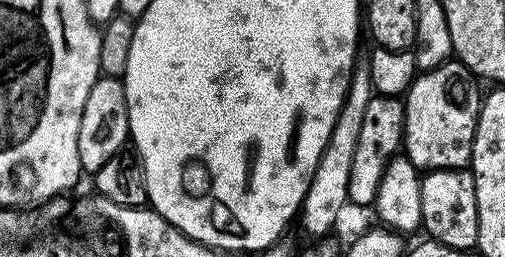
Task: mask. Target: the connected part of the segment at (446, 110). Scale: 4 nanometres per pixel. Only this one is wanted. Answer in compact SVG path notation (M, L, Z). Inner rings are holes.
M451 59L435 69L419 72L404 94L404 131L402 132L402 149L404 156L419 171L432 169L464 169L469 166L478 113L482 110L483 90L478 90L479 78L464 63Z

